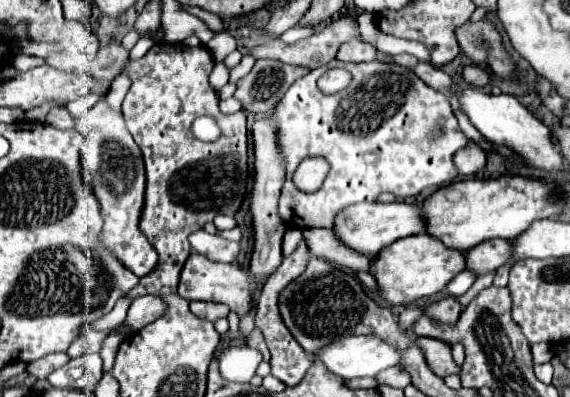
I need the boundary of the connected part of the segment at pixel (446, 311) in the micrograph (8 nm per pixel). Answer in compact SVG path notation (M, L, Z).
M452 296L442 298L442 300L430 304L430 306L424 310L424 314L426 314L430 320L436 320L438 324L456 324L460 312L462 312L462 308L460 308L458 300L452 298Z

